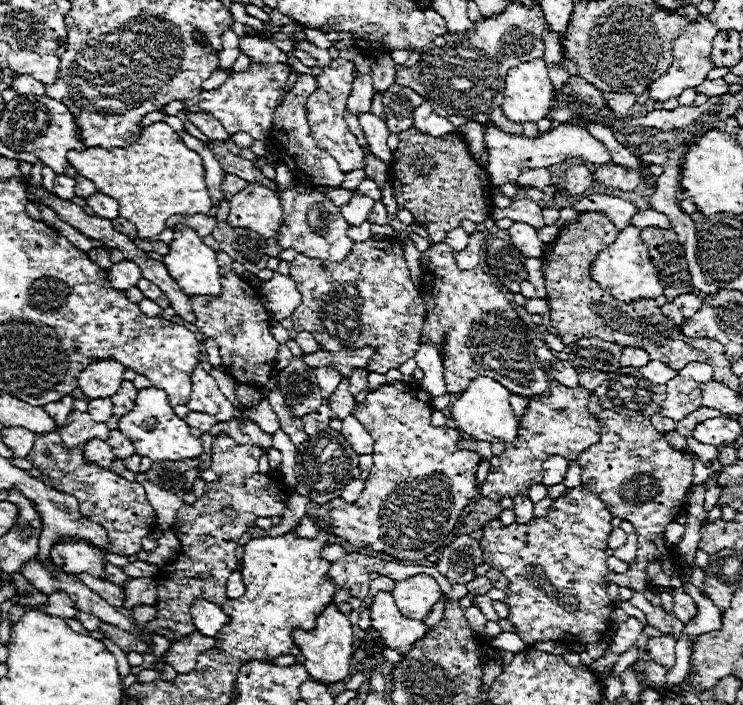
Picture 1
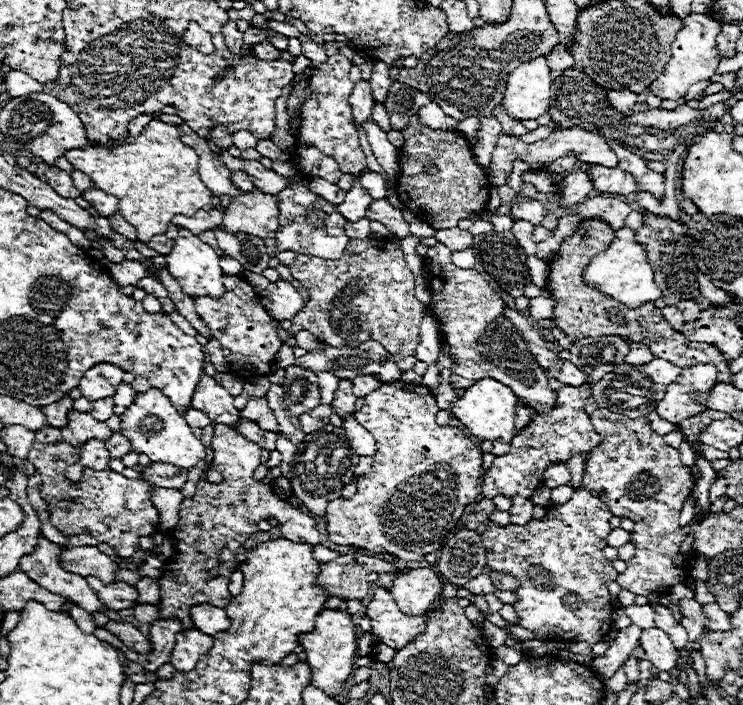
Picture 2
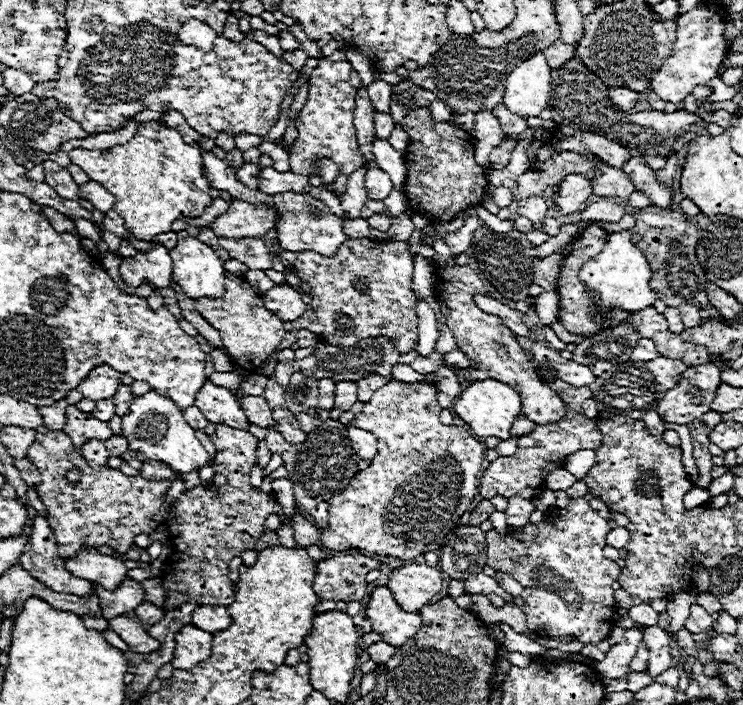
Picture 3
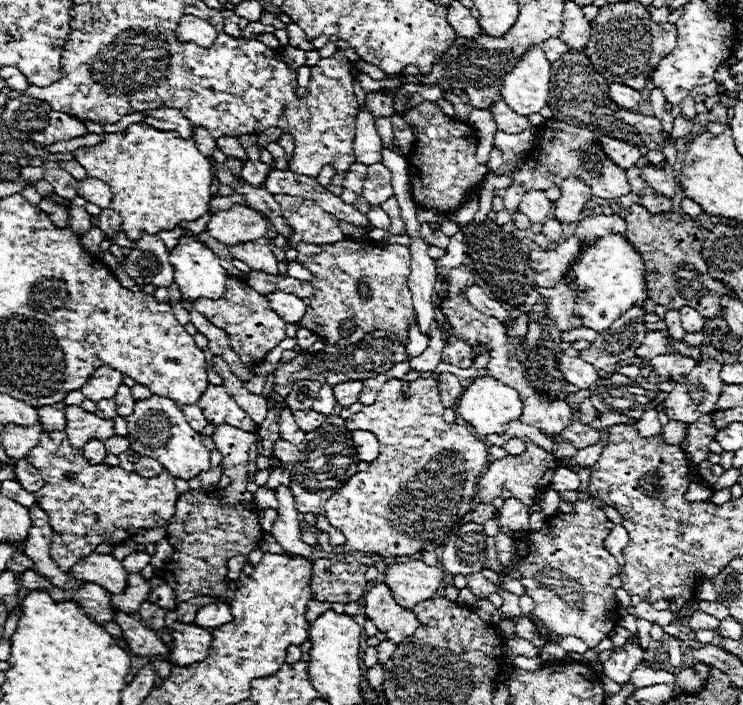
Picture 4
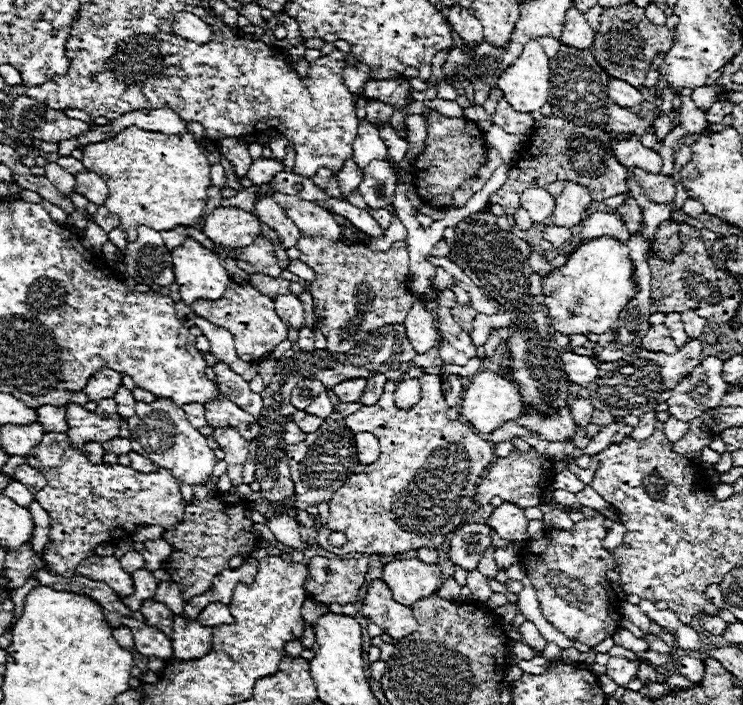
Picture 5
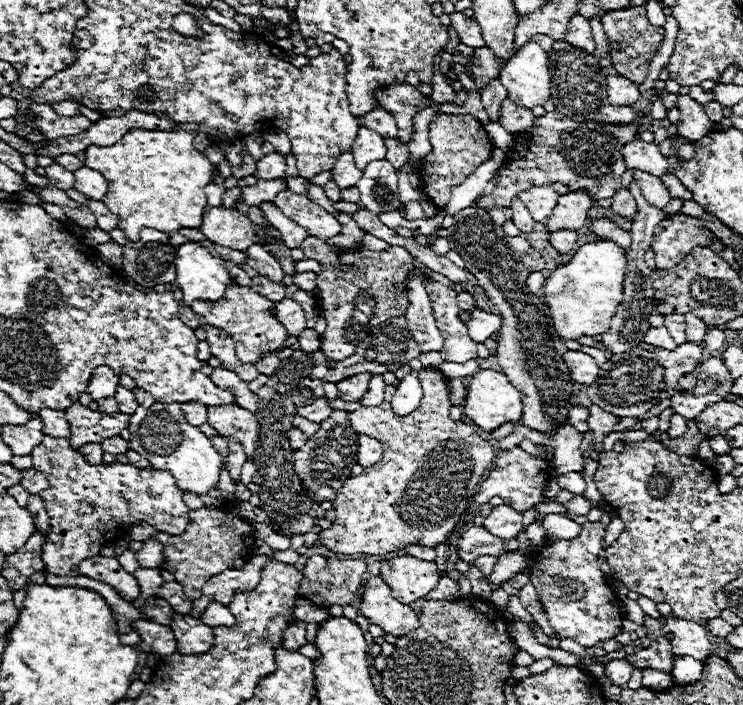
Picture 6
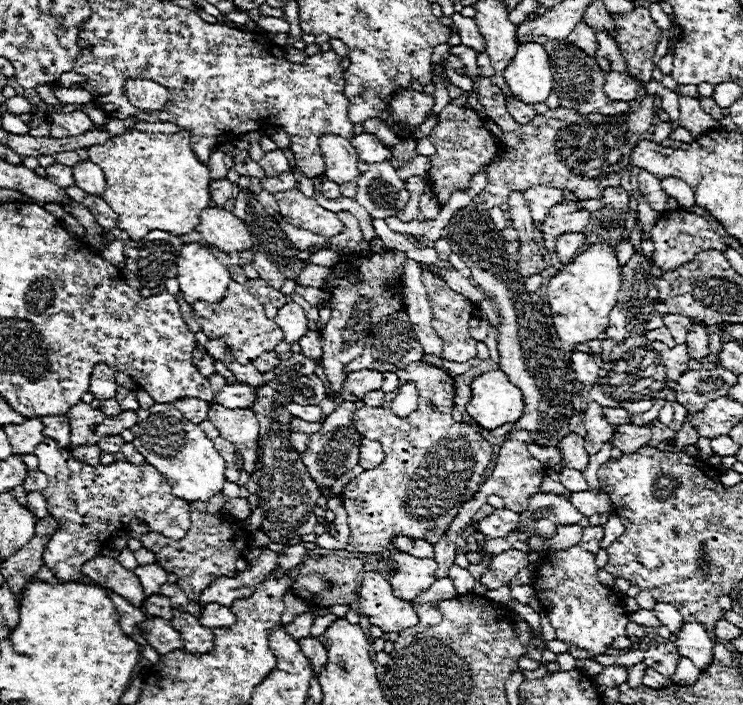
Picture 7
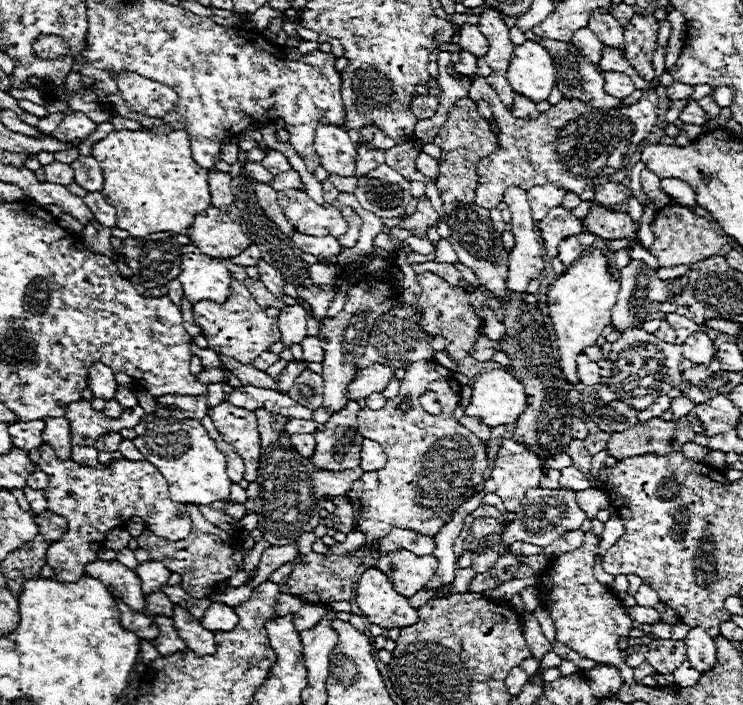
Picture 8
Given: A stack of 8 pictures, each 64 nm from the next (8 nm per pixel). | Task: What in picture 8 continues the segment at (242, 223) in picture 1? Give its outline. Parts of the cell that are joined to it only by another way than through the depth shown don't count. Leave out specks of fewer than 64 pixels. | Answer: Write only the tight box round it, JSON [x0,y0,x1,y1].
[186,206,250,260]

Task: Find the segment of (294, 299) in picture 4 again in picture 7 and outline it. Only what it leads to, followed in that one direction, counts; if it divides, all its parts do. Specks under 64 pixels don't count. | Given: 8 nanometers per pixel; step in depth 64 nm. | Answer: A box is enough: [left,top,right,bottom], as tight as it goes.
[274,302,308,344]

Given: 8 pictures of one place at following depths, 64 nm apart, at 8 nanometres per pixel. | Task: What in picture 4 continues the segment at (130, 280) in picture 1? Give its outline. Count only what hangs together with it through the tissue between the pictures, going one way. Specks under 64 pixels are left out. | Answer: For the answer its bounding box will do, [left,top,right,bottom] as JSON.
[124,234,174,288]

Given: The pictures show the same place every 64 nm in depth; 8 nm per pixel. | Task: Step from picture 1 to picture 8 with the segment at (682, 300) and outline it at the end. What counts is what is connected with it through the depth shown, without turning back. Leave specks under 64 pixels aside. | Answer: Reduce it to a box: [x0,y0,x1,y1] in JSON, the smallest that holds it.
[682,332,716,364]

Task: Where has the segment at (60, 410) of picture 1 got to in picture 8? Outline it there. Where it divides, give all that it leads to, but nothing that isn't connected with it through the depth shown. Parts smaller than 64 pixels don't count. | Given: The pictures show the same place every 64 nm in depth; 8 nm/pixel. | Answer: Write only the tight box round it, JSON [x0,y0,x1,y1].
[42,416,72,460]

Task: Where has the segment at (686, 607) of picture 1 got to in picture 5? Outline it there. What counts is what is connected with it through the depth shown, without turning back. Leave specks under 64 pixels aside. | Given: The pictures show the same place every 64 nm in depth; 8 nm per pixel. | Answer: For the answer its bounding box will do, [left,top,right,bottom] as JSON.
[698,616,726,636]

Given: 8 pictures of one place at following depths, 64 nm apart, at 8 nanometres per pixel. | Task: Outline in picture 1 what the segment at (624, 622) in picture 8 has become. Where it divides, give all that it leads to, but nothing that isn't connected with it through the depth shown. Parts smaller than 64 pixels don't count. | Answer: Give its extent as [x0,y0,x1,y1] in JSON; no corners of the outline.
[480,486,614,644]

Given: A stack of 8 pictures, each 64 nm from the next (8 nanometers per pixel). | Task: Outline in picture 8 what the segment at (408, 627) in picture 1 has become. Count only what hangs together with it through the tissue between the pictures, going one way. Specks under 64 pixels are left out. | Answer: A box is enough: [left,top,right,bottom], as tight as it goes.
[356,566,418,628]

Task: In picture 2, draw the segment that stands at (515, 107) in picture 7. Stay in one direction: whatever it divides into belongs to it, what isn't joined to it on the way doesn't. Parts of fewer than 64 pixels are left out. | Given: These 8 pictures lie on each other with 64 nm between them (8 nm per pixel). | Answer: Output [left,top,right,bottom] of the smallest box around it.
[494,106,528,136]

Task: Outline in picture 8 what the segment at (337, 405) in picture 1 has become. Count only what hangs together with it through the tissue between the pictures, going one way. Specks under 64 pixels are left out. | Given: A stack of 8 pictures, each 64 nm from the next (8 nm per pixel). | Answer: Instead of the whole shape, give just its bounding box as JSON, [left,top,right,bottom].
[350,364,396,400]

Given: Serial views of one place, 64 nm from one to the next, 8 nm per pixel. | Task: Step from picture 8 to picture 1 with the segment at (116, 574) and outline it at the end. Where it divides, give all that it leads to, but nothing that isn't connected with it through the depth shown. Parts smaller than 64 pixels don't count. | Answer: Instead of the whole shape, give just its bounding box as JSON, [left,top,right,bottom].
[50,542,106,578]

